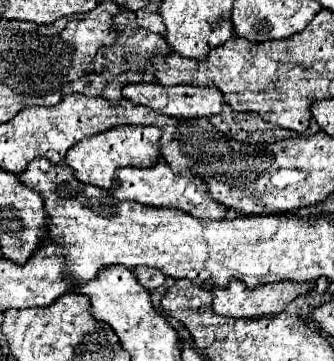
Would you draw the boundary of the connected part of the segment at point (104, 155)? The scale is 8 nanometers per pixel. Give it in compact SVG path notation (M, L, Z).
M115 127L107 133L101 133L97 137L83 139L75 147L71 147L65 155L65 163L73 169L73 175L87 183L87 185L97 185L101 189L113 189L117 185L115 171L121 167L153 167L159 159L159 141L161 131L157 127Z

